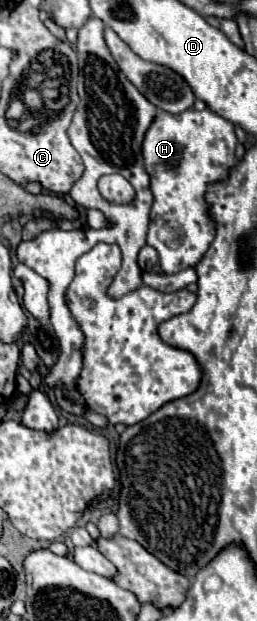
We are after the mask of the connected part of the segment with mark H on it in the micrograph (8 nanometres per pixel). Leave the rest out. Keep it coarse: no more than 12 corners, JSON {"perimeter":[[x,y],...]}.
{"perimeter":[[158,112],[142,144],[148,244],[164,274],[196,266],[216,224],[234,124]]}

